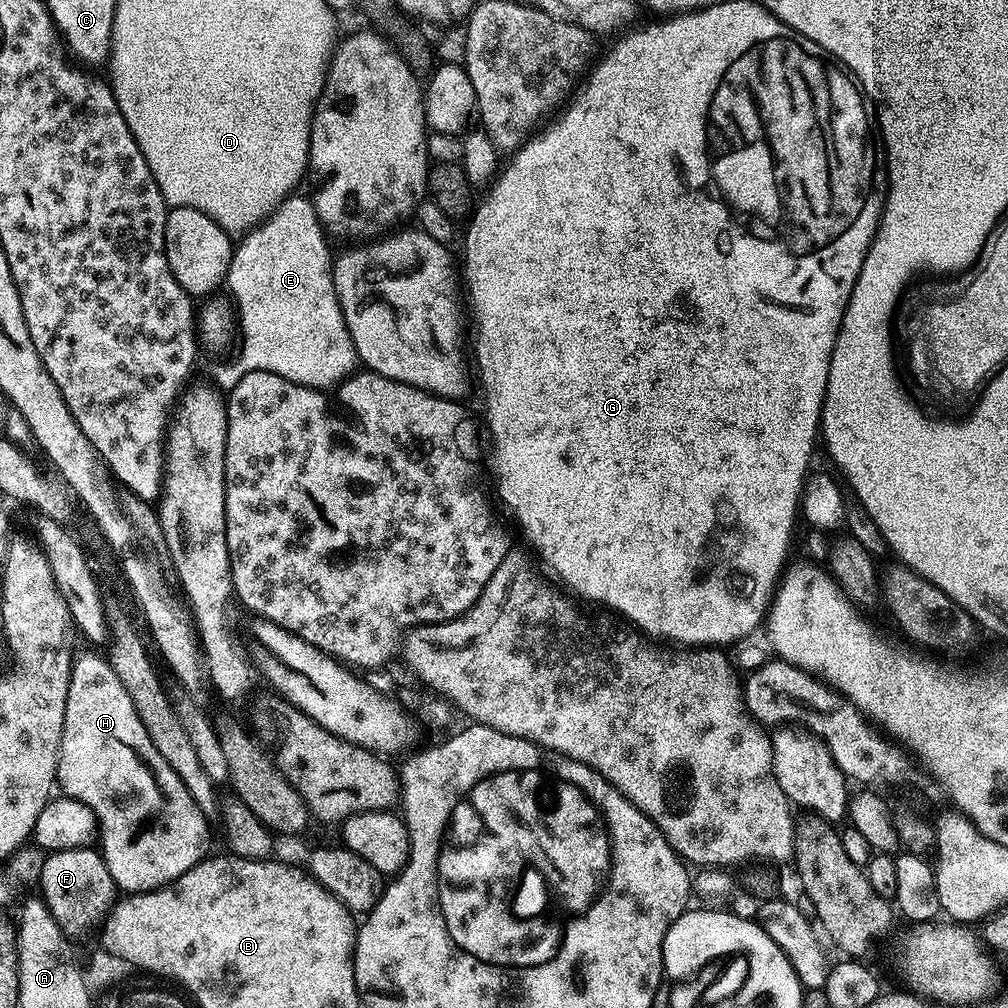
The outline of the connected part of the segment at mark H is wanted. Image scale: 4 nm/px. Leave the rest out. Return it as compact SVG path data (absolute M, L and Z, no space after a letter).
M84 652L81 656L79 653L73 659L72 677L66 698L66 714L62 726L62 742L56 767L56 782L61 789L64 787L63 795L65 797L82 802L96 817L98 851L104 857L106 866L110 870L110 878L121 893L153 892L156 888L163 888L164 885L174 882L182 874L186 874L186 870L190 870L195 864L199 864L201 860L205 859L207 852L204 851L208 848L209 821L198 810L194 798L190 798L190 790L186 790L182 778L178 778L178 774L174 774L170 762L166 762L166 758L162 758L162 754L158 754L154 742L150 742L150 734L146 734L146 726L142 726L142 718L138 716L138 710L134 710L134 702L130 702L130 694L126 694L126 686L122 686L122 682L118 682L118 674L114 674L112 665L103 655L95 656L92 652Z

